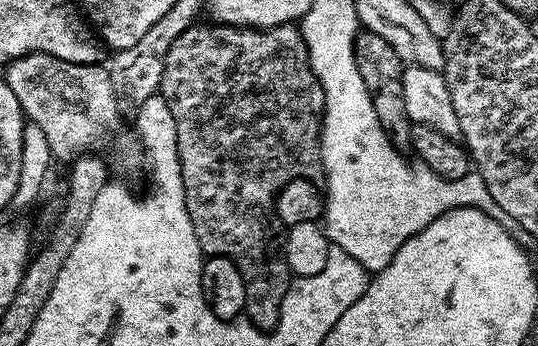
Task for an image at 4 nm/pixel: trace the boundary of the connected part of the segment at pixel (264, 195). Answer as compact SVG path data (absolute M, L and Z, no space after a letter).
M196 22L185 29L169 46L169 52L163 56L163 77L159 83L159 92L165 98L169 110L173 114L173 122L177 126L177 150L181 162L181 178L185 190L185 206L189 210L189 218L193 222L193 230L197 234L197 242L201 246L204 257L224 256L229 258L241 270L241 278L245 282L245 316L256 328L270 330L279 327L279 317L283 314L283 299L293 279L291 268L283 253L285 226L275 213L275 198L279 191L290 180L324 179L322 150L320 148L320 125L324 111L325 94L321 82L310 66L310 54L300 29L295 24L282 24L276 28L233 28L230 24L214 22Z

